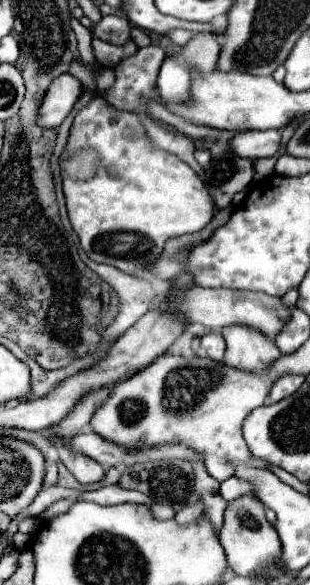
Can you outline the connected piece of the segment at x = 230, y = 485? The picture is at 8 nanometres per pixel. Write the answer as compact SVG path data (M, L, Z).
M229 478L225 482L221 482L221 496L231 502L243 494L253 494L253 488L247 482L241 482L239 478Z

